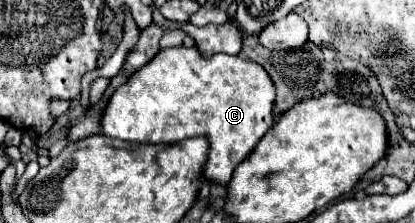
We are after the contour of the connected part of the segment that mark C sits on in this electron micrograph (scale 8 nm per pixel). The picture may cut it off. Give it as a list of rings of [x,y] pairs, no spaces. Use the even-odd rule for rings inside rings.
[[[171,47],[161,49],[133,79],[115,89],[101,127],[107,137],[147,145],[207,137],[209,155],[203,177],[227,187],[235,163],[241,163],[275,123],[273,105],[275,85],[259,63],[237,55],[205,59],[199,57],[195,47]]]

